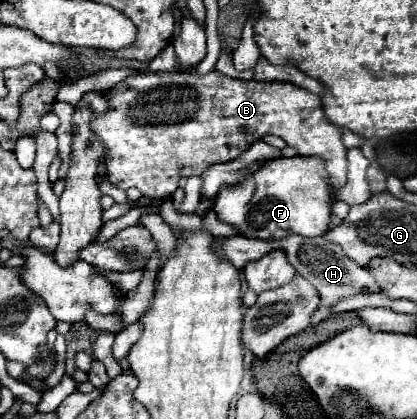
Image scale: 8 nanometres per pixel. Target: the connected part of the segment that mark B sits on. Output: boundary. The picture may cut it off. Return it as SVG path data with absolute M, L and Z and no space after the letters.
M136 71L112 89L106 89L106 95L110 95L110 111L94 115L94 119L90 121L90 129L106 147L108 181L118 189L126 191L130 187L136 187L138 191L142 191L142 195L168 197L178 189L180 177L200 175L212 163L236 159L244 149L248 149L250 143L258 141L266 133L282 137L304 157L320 157L326 163L328 183L334 189L342 189L346 185L346 147L342 141L342 129L332 125L324 117L318 95L288 81L242 81L218 71L212 71L208 75Z

